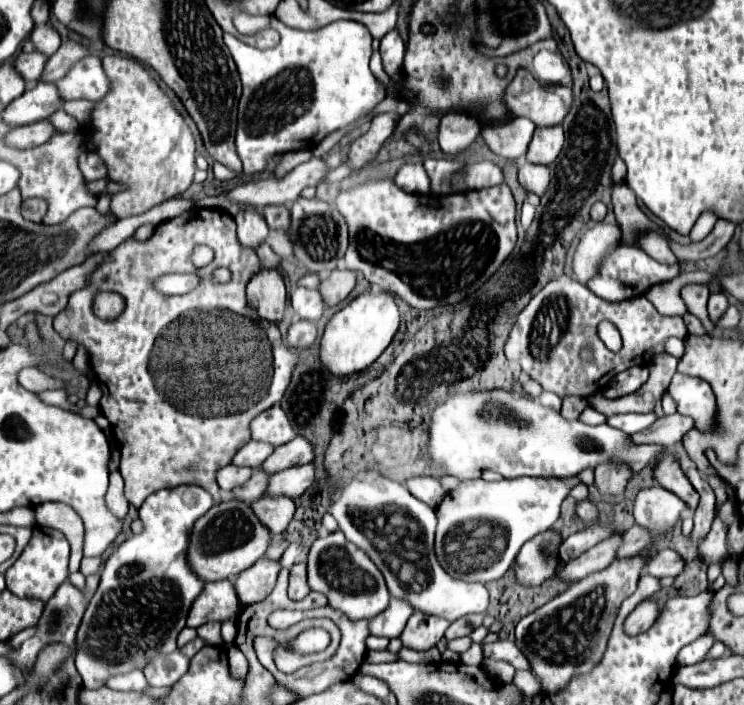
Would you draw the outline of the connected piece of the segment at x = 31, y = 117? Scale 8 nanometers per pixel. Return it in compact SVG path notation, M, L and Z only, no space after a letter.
M38 82L32 90L24 92L4 108L2 120L12 128L22 124L34 124L36 120L46 120L60 106L62 98L58 94L58 88L54 84Z

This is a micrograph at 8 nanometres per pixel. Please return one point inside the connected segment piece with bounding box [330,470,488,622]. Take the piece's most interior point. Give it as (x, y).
(396, 530)

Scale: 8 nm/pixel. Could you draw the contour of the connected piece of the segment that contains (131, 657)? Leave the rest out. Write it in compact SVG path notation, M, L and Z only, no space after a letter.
M176 486L158 490L146 498L140 508L144 532L130 536L110 554L102 568L98 590L88 602L76 632L74 664L82 676L84 688L102 688L110 676L124 674L134 668L144 670L156 656L176 650L176 636L186 626L188 610L204 588L204 582L190 570L186 560L186 546L190 536L188 532L192 532L194 522L204 516L212 504L212 496L200 486Z

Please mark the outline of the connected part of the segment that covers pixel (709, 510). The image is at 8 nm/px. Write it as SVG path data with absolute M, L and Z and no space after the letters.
M692 466L684 474L690 480L690 484L694 486L694 490L700 494L700 504L696 508L696 514L694 514L694 530L688 536L692 546L698 548L702 538L708 534L708 528L712 526L712 520L716 518L716 510L714 510L716 498L714 498L714 492L712 492L710 484L704 480L704 476L698 472L698 468Z

